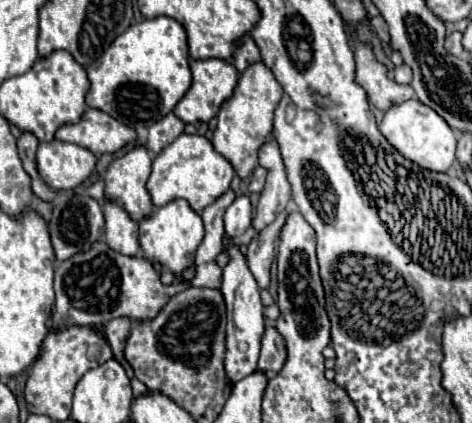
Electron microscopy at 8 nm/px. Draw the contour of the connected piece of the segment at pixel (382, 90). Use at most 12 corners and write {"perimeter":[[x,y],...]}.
{"perimeter":[[355,39],[355,81],[377,109],[415,97],[375,59],[371,43]]}

